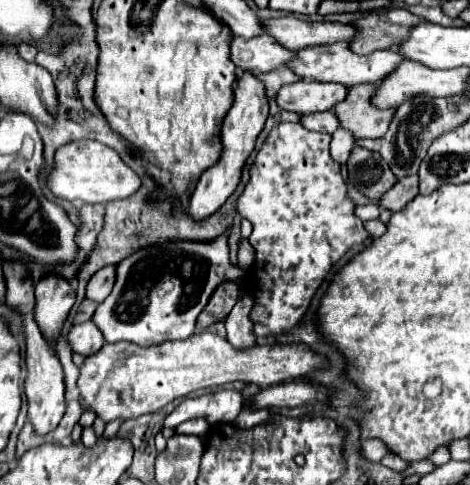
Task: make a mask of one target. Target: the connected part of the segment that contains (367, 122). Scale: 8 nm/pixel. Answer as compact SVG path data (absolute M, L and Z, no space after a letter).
M357 84L357 86L351 86L347 98L341 104L337 104L335 110L333 110L335 116L341 122L341 128L353 132L355 138L381 138L387 132L387 128L389 128L389 120L393 120L395 108L385 108L385 110L373 108L371 98L373 98L375 90L377 90L375 84Z

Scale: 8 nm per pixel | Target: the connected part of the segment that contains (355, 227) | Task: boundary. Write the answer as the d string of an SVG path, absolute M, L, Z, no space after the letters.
M301 122L277 124L257 152L255 162L249 168L249 182L237 198L237 212L253 224L249 242L255 248L255 262L247 270L243 288L255 302L249 312L251 322L255 322L255 336L283 336L293 328L299 328L311 306L313 294L321 286L321 280L331 272L331 266L349 252L351 244L363 244L363 240L371 238L363 228L363 222L355 216L355 202L347 194L341 164L329 154L329 142L331 134L311 132L303 128Z

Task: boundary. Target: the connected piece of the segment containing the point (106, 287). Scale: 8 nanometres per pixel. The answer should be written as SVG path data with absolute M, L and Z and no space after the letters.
M109 266L109 268L101 268L101 272L97 272L89 284L87 284L87 298L101 302L109 296L109 292L113 290L115 284L115 274L117 274L117 266Z

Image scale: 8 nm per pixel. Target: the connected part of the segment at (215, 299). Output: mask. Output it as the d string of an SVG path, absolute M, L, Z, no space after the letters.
M227 280L225 284L219 284L219 288L209 298L209 304L203 308L201 316L197 318L197 330L205 330L209 324L215 324L219 320L225 320L225 316L231 312L239 298L239 284Z

